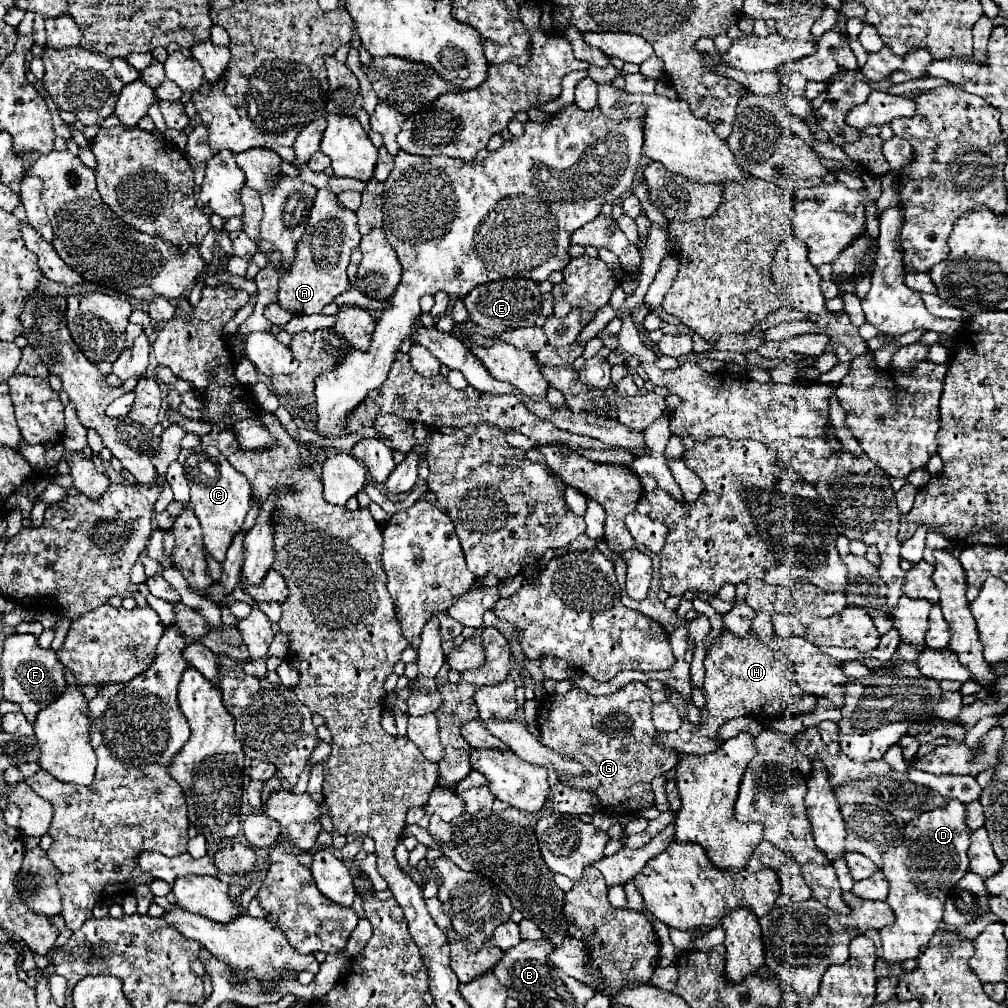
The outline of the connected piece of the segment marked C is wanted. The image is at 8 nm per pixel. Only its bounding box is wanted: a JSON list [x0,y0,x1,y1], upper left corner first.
[178,448,252,562]

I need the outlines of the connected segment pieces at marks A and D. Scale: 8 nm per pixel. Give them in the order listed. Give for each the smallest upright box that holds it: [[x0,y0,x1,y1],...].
[[278,190,360,314],[880,798,970,962]]

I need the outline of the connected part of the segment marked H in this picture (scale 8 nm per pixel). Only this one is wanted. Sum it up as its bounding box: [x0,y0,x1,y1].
[656,630,818,754]

